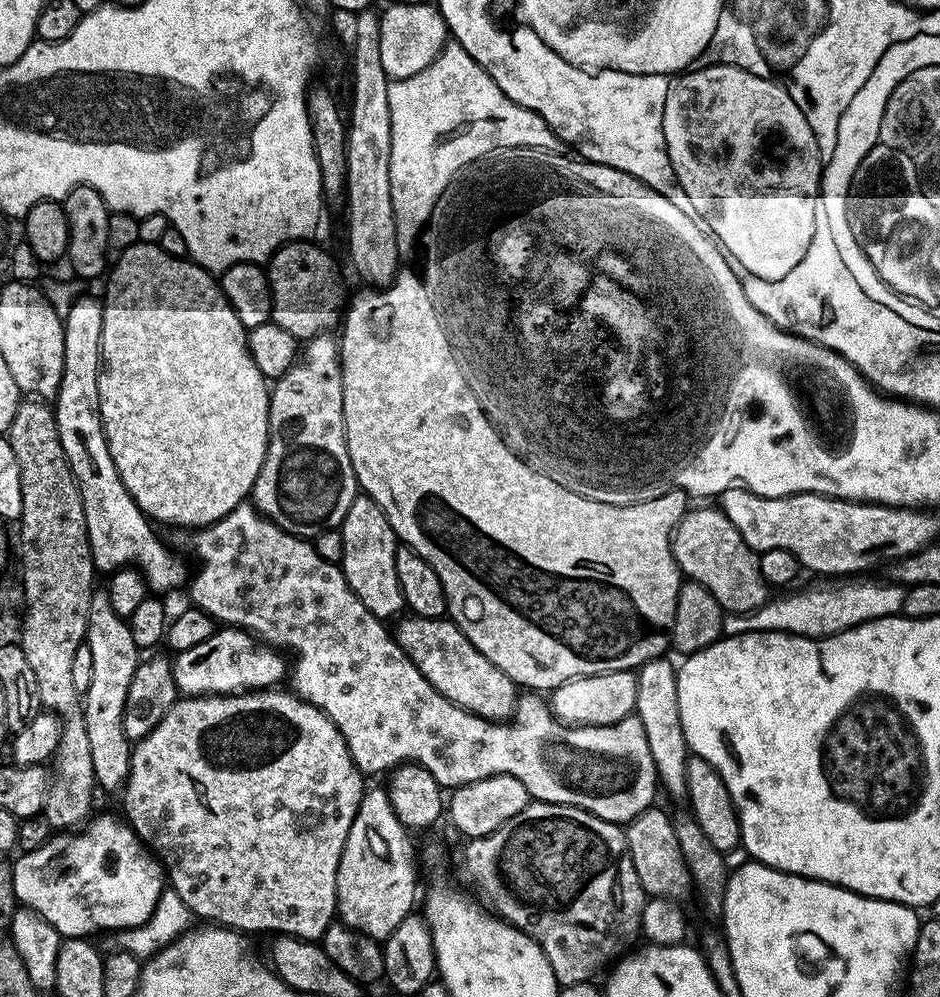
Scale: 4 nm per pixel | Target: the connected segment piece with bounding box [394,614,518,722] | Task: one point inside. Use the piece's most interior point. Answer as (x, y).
(447, 659)

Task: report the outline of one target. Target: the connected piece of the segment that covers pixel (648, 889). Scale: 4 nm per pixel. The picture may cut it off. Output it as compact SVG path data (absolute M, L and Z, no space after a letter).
M660 806L647 808L626 825L624 837L634 862L634 874L638 874L638 882L649 897L664 896L667 900L680 902L687 892L689 895L693 891L690 870L686 858L682 858L682 846L678 846L669 813L664 813Z

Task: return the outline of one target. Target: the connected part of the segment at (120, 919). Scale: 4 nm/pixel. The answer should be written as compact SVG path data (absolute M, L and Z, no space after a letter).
M106 814L93 815L88 820L86 827L83 830L77 831L75 834L53 834L49 836L45 844L38 846L38 850L17 855L17 860L14 860L12 864L14 894L16 895L17 901L23 907L34 910L39 916L46 918L46 922L50 922L50 926L54 926L54 930L58 930L61 937L64 938L88 938L93 935L91 932L110 931L109 933L111 933L113 930L123 930L138 926L142 922L146 922L150 918L150 914L154 914L154 908L158 906L158 898L166 891L166 869L158 859L156 853L136 835L131 824L125 822L119 815L117 815L118 817L102 815Z

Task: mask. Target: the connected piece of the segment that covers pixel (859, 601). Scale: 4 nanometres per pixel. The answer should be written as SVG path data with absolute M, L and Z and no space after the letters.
M860 578L855 582L820 582L817 588L804 588L801 592L789 591L780 594L777 598L769 599L768 603L752 612L733 612L724 617L724 636L740 636L743 632L790 632L793 636L810 636L823 638L825 636L837 636L839 632L845 632L878 618L897 615L904 606L905 589L895 582L888 584L875 584L872 578Z

